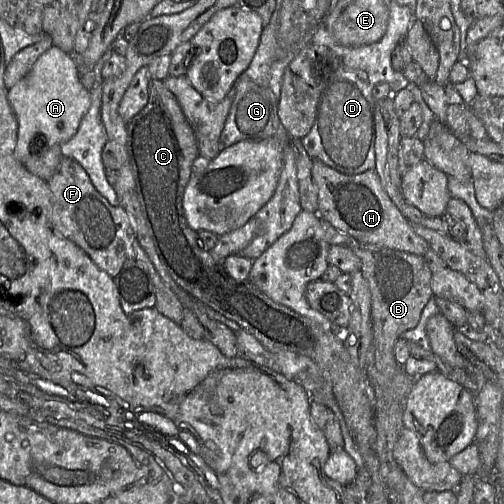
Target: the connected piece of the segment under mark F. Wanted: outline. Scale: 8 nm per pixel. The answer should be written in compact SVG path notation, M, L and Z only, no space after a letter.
M63 157L47 184L52 193L50 225L57 234L74 242L99 269L112 278L118 275L126 261L136 260L136 236L129 214L121 205L112 206L95 189L88 174L77 161Z

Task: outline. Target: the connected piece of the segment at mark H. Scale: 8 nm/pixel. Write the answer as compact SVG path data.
M312 159L312 178L318 192L318 215L331 223L336 229L351 235L357 241L390 249L405 251L424 256L429 250L429 244L415 233L411 223L397 208L384 190L375 169L361 174L344 174L324 164L318 159Z

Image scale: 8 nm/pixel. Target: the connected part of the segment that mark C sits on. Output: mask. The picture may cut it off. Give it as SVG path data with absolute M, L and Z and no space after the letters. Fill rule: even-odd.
M151 79L149 99L146 106L128 123L126 148L136 185L136 194L142 214L146 220L153 245L165 269L176 283L195 299L210 307L225 318L237 323L253 335L268 351L278 353L290 351L315 361L331 382L333 393L342 413L345 425L361 452L375 452L377 439L375 427L374 392L367 375L354 364L344 344L342 332L324 329L310 318L291 308L279 304L249 282L233 279L225 270L224 258L214 256L201 246L198 232L192 229L185 217L183 197L192 176L192 165L199 156L195 132L186 119L175 95L168 90L163 80Z

